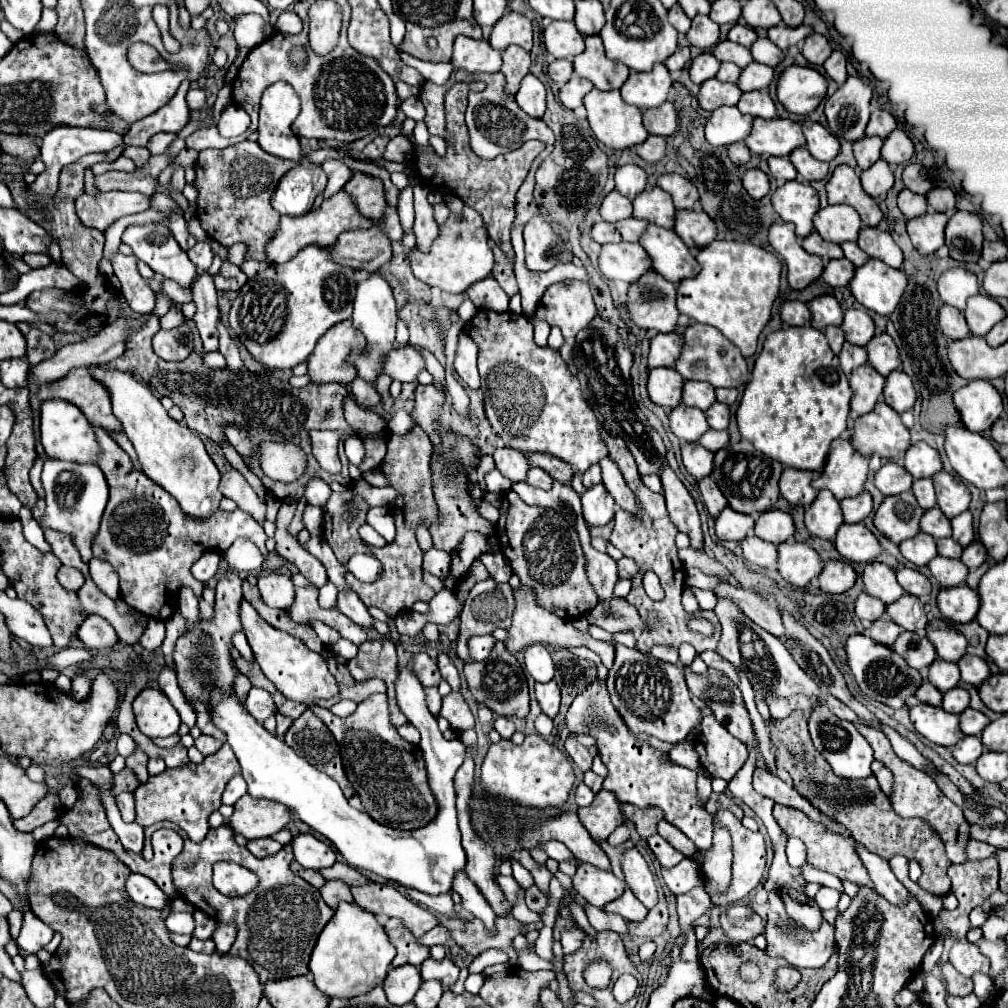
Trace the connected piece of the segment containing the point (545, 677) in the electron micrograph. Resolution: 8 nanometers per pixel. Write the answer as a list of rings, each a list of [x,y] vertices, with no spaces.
[[[533,644],[525,650],[525,666],[527,672],[537,680],[537,682],[549,682],[553,678],[553,662],[551,654],[543,644]]]

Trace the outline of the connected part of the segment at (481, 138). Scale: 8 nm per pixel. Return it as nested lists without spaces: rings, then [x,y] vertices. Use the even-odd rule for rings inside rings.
[[[501,72],[473,74],[471,78],[487,84],[487,88],[483,92],[469,94],[469,106],[467,106],[467,128],[469,128],[469,136],[471,136],[471,148],[479,158],[493,160],[499,154],[517,150],[521,146],[521,142],[527,142],[527,140],[541,140],[545,144],[555,144],[555,136],[553,136],[551,128],[543,120],[529,118],[525,112],[521,112],[521,108],[513,100],[513,96],[507,96],[503,92],[505,76]],[[481,94],[485,94],[483,98],[495,106],[485,106],[485,100],[481,98]]]

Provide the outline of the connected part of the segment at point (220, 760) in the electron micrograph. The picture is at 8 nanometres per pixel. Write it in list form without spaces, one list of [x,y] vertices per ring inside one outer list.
[[[223,746],[217,754],[207,756],[201,764],[189,764],[179,768],[167,768],[157,776],[149,776],[145,784],[139,784],[135,794],[135,806],[137,806],[137,818],[135,822],[143,828],[155,822],[169,820],[183,828],[187,836],[193,842],[201,842],[205,838],[209,824],[207,816],[213,810],[219,810],[221,806],[221,794],[225,790],[225,784],[239,774],[239,762],[229,746]]]

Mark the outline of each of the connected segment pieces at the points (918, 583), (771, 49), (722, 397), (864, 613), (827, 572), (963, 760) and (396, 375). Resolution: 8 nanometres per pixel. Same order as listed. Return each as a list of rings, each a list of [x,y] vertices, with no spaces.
[[[903,566],[903,568],[897,568],[895,574],[897,574],[897,582],[903,586],[905,592],[909,592],[913,596],[919,596],[919,598],[929,596],[931,582],[919,570],[913,570],[913,568]]]
[[[757,38],[749,48],[749,52],[755,62],[767,64],[767,66],[777,66],[783,58],[783,52],[777,50],[777,46],[773,46],[773,42],[769,42],[767,38]]]
[[[717,388],[715,394],[717,394],[717,402],[729,404],[729,406],[737,400],[737,390],[735,388]]]
[[[865,592],[859,594],[857,602],[855,602],[855,616],[861,620],[861,622],[873,622],[877,618],[881,618],[881,614],[885,612],[885,604]]]
[[[827,560],[817,580],[825,594],[843,594],[855,584],[857,574],[847,560]]]
[[[965,736],[953,746],[953,758],[959,764],[975,764],[981,754],[983,754],[983,746],[979,736]]]
[[[405,346],[403,350],[393,350],[393,354],[389,352],[383,362],[383,372],[399,382],[413,382],[421,370],[423,358],[411,346]]]

